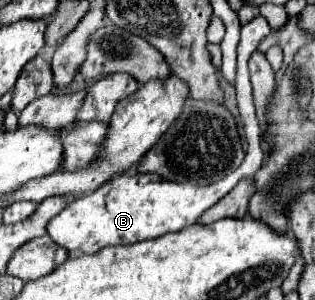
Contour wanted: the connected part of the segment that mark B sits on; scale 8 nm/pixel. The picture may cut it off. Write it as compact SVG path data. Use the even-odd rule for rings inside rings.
M257 16L255 20L251 20L249 24L245 24L241 28L241 42L237 48L235 90L237 90L237 108L239 108L241 120L245 124L248 150L243 162L233 174L225 176L223 180L218 180L215 184L199 186L199 184L190 182L169 182L155 174L133 174L131 176L131 172L127 172L123 176L117 176L115 180L109 180L95 192L71 200L55 218L49 220L47 234L51 236L51 240L57 246L65 248L67 252L79 250L85 254L95 254L105 246L135 244L141 240L159 238L167 232L179 232L181 228L195 224L197 218L207 208L217 204L241 178L252 178L261 167L264 153L260 146L259 122L255 116L247 60L249 60L251 52L257 50L257 44L261 42L261 38L267 36L269 32L271 32L271 26L263 16Z

